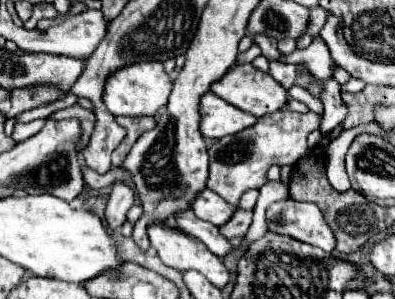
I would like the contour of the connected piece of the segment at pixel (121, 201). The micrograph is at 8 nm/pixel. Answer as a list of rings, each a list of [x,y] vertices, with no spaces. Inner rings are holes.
[[[116,181],[112,185],[112,193],[106,205],[106,223],[110,229],[120,229],[126,221],[128,209],[134,205],[134,191],[126,185]]]

